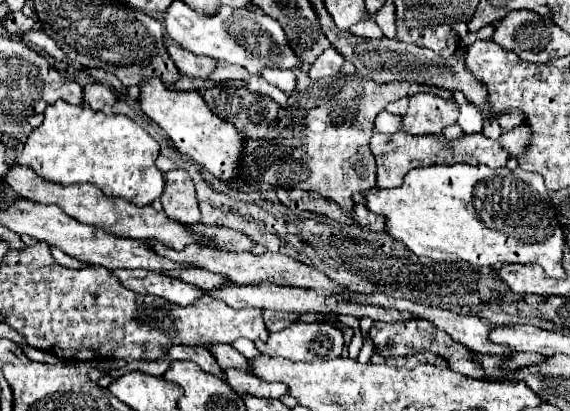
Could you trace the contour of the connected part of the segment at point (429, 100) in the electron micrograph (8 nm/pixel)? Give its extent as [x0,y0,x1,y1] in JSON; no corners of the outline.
[386,93,458,143]

